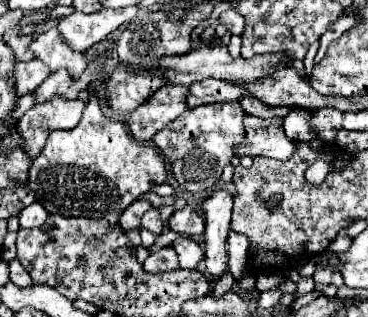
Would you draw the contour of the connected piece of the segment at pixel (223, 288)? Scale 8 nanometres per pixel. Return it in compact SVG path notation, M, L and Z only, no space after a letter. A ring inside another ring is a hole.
M225 271L225 273L215 281L213 295L223 295L223 293L227 293L227 291L233 287L233 283L235 283L235 277L233 277L229 271Z

